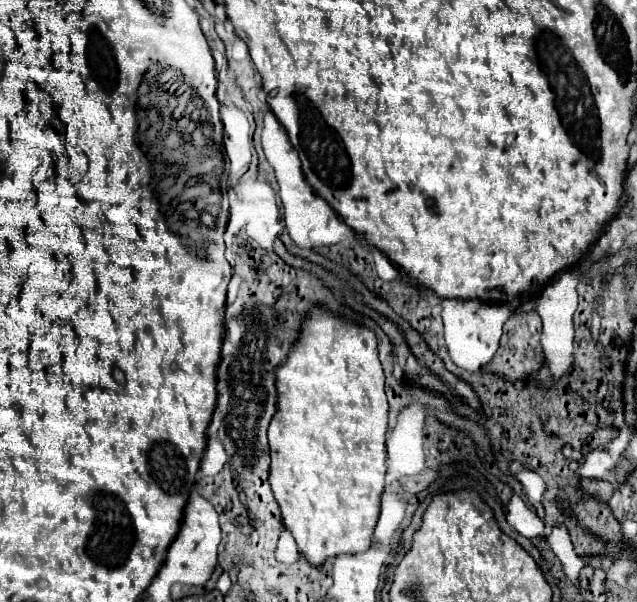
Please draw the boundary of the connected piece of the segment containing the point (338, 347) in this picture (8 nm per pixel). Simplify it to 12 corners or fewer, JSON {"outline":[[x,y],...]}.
{"outline":[[312,306],[276,368],[270,486],[318,566],[364,552],[388,402],[374,330]]}

